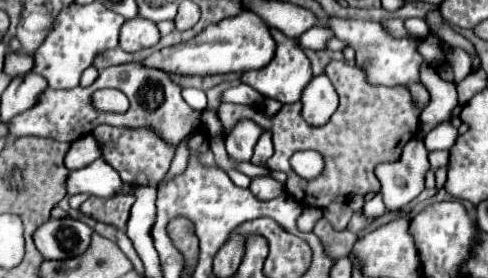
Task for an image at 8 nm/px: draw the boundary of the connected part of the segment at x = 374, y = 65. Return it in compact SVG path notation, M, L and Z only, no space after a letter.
M331 18L329 26L337 38L343 38L355 50L355 64L365 72L365 78L371 86L403 86L411 92L417 108L425 108L429 104L429 90L421 82L421 66L425 64L425 58L417 50L423 40L407 36L395 38L379 22Z

